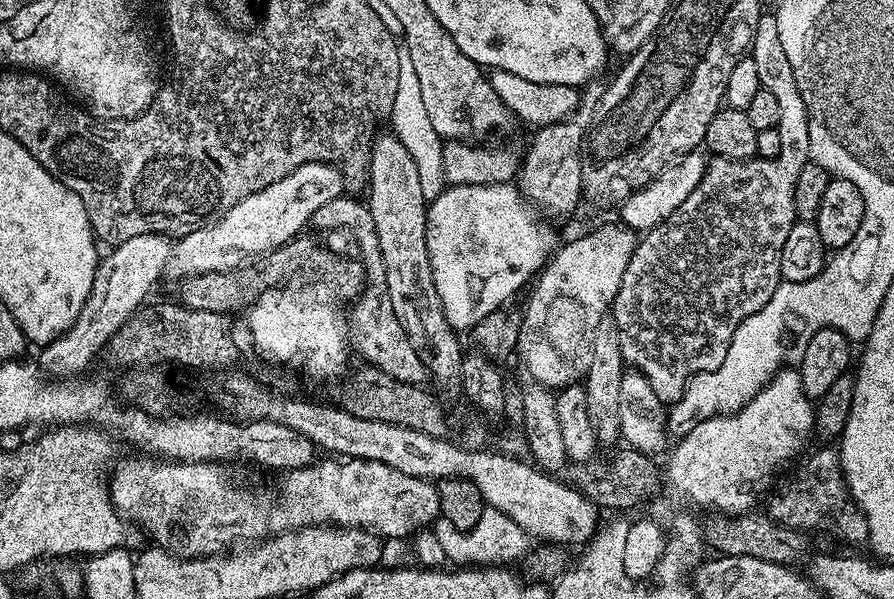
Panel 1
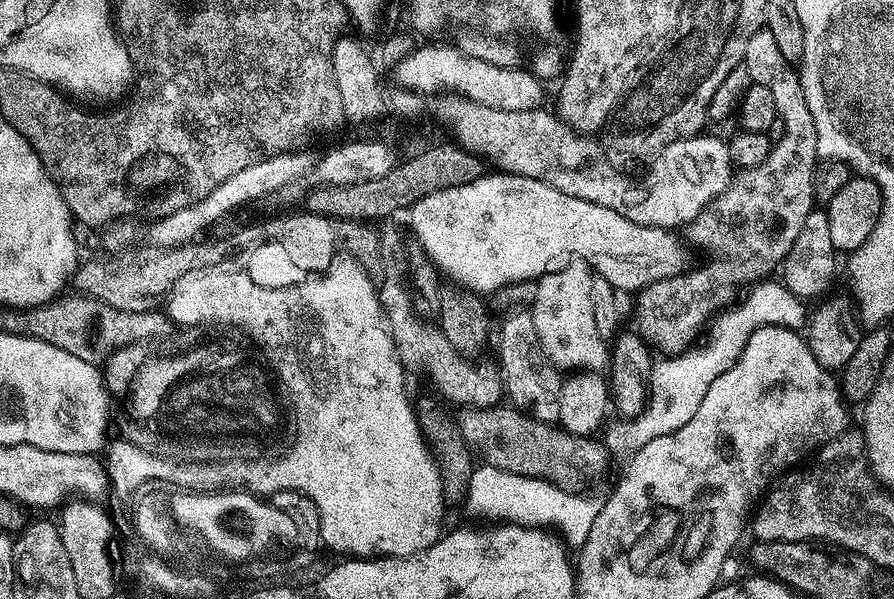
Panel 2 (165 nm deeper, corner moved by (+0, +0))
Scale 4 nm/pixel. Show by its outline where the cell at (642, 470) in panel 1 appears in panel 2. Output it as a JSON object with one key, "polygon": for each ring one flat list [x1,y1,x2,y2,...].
{"polygon":[[513,406,473,409,461,419,461,432,473,453,485,464,519,476,538,477,550,481,564,492,583,491,590,480,600,475,606,464,605,450,591,437,570,435,563,428,540,422]]}

